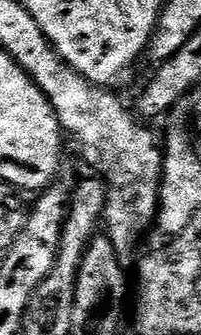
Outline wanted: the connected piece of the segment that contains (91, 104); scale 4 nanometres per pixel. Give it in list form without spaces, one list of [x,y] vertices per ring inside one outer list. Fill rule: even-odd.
[[[46,37],[42,40],[42,50],[38,50],[30,62],[18,63],[48,96],[63,131],[81,143],[85,162],[100,174],[98,176],[106,185],[103,213],[105,221],[110,221],[108,237],[115,246],[115,252],[119,256],[132,253],[142,233],[155,225],[158,212],[164,154],[159,143],[157,146],[155,136],[130,110],[128,112],[124,105],[114,100],[109,89],[92,85],[62,61]],[[134,189],[137,194],[130,202]]]

